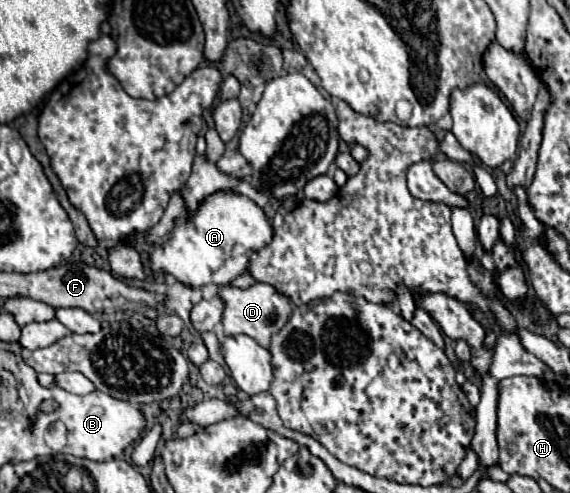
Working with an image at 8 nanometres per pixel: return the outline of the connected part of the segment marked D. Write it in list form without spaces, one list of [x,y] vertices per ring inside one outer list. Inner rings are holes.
[[[256,282],[250,288],[234,288],[234,286],[226,286],[220,290],[220,298],[224,300],[226,308],[224,308],[224,316],[222,316],[222,324],[224,324],[224,336],[232,336],[232,334],[246,334],[250,338],[254,338],[260,346],[268,348],[270,346],[270,338],[272,334],[276,334],[292,316],[292,302],[288,296],[280,294],[276,288],[268,286],[268,284],[260,284]]]

